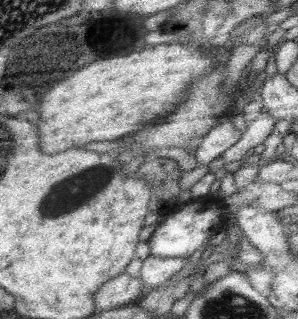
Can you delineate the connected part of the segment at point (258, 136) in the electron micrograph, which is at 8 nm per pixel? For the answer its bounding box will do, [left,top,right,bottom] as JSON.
[222,112,276,163]

